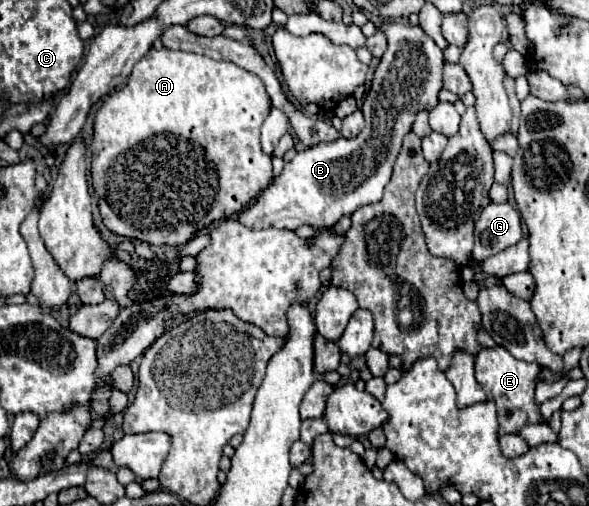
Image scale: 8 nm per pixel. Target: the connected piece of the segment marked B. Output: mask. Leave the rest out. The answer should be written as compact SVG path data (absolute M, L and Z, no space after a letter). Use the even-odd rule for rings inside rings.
M383 23L383 27L379 29L387 35L389 47L381 57L381 63L371 83L371 91L367 93L367 99L361 107L365 115L365 129L353 139L337 137L335 141L317 143L313 147L299 151L289 163L285 163L283 173L269 183L269 187L257 197L257 201L239 215L239 221L245 227L251 229L267 229L267 227L297 229L301 225L311 225L313 229L333 227L343 215L351 215L359 207L377 203L383 197L383 191L391 179L393 163L401 151L403 137L411 131L415 115L419 111L437 105L437 95L443 87L441 83L443 53L421 27L411 27L407 23Z

